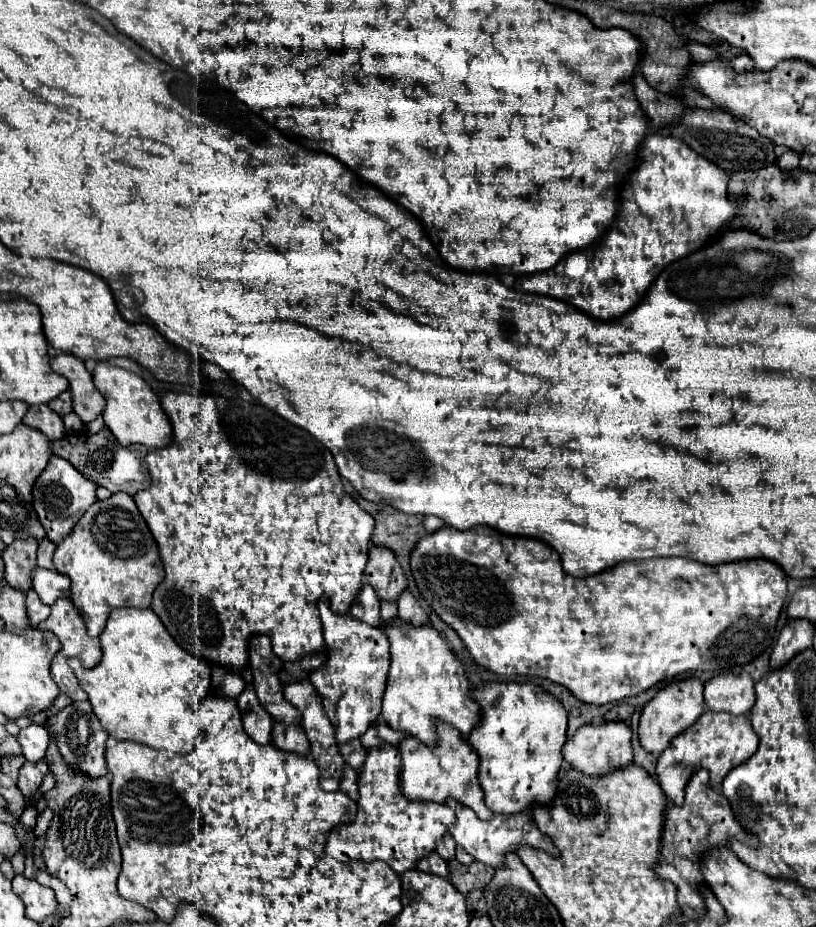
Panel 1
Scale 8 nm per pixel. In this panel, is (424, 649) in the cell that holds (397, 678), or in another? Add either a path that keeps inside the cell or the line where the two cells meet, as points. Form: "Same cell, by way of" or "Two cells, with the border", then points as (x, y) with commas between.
Same cell, by way of (398, 679)

